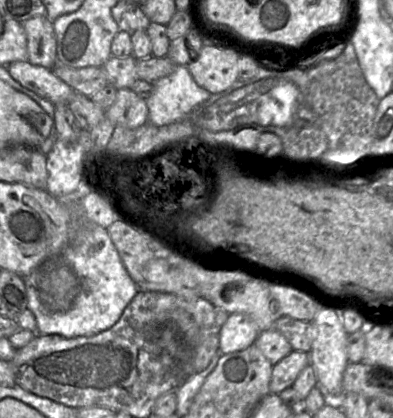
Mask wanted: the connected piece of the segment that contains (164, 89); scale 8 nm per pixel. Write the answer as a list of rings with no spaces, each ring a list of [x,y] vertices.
[[[176,65],[170,75],[152,84],[153,89],[146,104],[149,123],[155,126],[164,126],[183,119],[211,95],[195,82],[187,66],[182,65]]]

